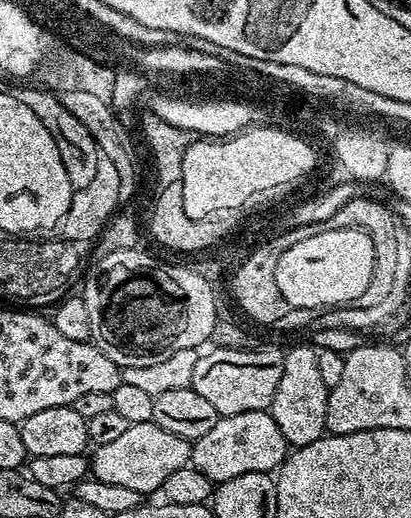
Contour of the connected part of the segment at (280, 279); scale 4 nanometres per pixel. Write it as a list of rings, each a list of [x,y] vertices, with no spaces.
[[[362,229],[321,232],[312,239],[293,244],[284,255],[280,256],[280,263],[276,263],[276,287],[280,287],[280,295],[284,295],[287,306],[291,310],[314,309],[313,311],[318,311],[323,307],[337,307],[357,302],[358,296],[371,288],[375,277],[374,238]]]

